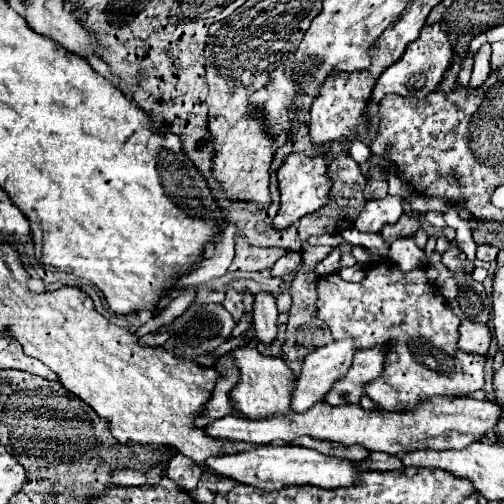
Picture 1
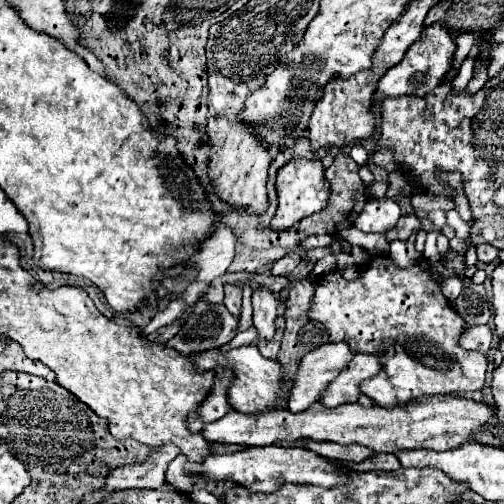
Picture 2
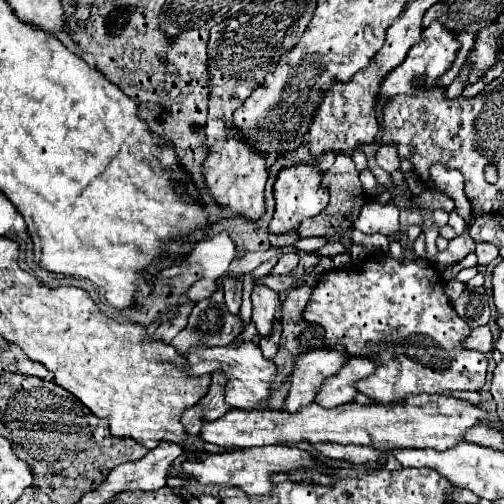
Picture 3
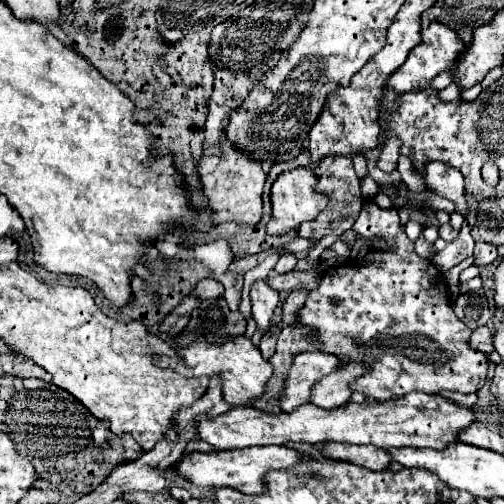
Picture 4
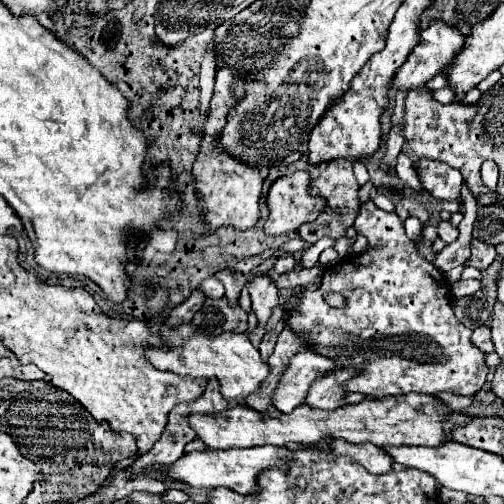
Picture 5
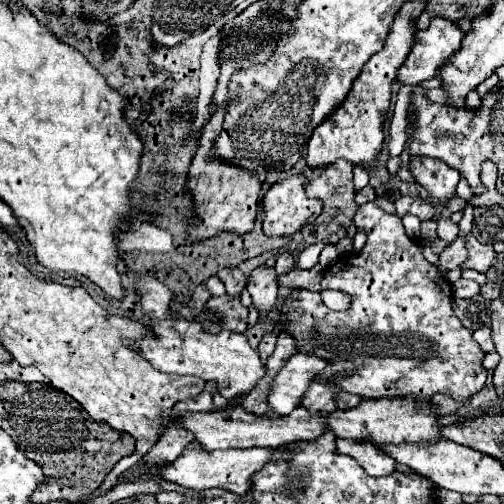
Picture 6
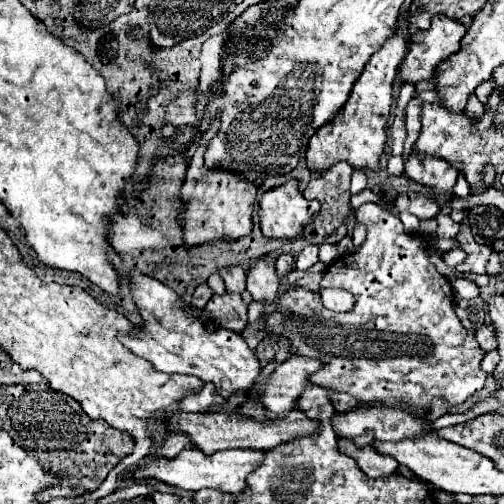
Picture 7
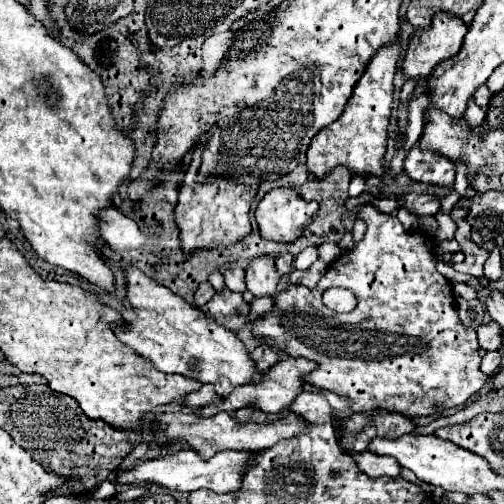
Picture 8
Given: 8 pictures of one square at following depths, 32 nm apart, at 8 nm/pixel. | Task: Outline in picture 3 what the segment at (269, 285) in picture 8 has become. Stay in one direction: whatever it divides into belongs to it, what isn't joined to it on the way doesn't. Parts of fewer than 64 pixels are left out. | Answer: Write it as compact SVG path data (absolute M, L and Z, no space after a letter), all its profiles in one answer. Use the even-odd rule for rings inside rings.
M256 284L252 290L252 320L258 328L258 334L262 336L270 336L272 332L272 320L276 314L280 300L278 300L278 292L270 290L264 284Z

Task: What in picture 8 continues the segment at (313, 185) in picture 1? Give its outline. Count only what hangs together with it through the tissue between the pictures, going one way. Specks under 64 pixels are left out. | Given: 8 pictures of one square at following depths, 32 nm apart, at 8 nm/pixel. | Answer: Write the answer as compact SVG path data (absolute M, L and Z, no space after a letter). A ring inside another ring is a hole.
M276 188L268 192L254 210L260 236L284 244L300 238L316 212L318 206L302 200L294 188Z

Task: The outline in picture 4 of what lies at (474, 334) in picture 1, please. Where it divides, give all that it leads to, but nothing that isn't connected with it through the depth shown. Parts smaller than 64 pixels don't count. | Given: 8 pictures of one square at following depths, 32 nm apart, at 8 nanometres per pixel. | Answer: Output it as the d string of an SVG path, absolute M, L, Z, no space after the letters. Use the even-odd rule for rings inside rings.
M480 326L472 332L472 338L470 338L470 346L484 352L484 354L490 354L494 352L494 346L492 346L492 332L488 326Z

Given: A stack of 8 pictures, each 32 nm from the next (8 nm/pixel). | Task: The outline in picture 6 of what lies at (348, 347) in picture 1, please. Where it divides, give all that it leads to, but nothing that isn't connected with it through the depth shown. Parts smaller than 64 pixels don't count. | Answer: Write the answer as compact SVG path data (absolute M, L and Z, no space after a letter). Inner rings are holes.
M296 352L296 356L292 356L292 360L288 360L284 368L280 368L278 376L274 376L272 388L266 398L268 406L280 416L290 414L300 404L314 376L322 372L326 366L328 362L322 358Z

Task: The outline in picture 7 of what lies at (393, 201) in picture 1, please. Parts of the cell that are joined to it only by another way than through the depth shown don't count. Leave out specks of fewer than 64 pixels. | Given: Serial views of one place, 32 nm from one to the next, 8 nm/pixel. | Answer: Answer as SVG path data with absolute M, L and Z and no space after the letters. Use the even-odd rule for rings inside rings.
M362 204L358 210L356 210L356 220L358 222L364 222L366 228L368 228L368 234L366 234L366 240L360 244L360 248L356 248L354 252L350 254L344 254L340 256L336 262L332 262L326 270L326 274L322 276L320 280L320 288L344 288L348 292L354 294L356 298L356 306L352 312L346 312L346 314L336 314L328 308L324 308L322 300L320 300L320 292L312 292L308 288L288 288L280 298L278 298L278 306L272 314L264 316L258 324L258 330L262 330L264 334L268 334L270 338L286 338L290 340L292 344L292 354L298 354L298 356L308 356L308 358L316 358L320 362L324 362L324 368L320 368L320 372L314 372L308 380L316 386L322 386L322 388L328 388L328 390L336 390L336 392L346 392L350 396L356 398L356 406L354 408L370 408L372 404L384 404L384 406L398 406L398 408L412 408L412 412L430 412L430 404L434 398L444 398L448 404L462 404L466 398L470 398L474 392L482 390L484 388L484 382L486 382L486 372L480 370L480 360L484 356L484 352L480 350L478 342L476 342L476 336L474 336L474 330L466 330L464 326L448 326L448 324L460 324L458 322L458 316L454 312L454 292L452 292L452 284L446 276L442 276L436 266L430 262L428 258L428 244L422 236L414 236L414 234L408 234L400 222L398 216L394 216L392 212L386 212L382 210L378 204Z

